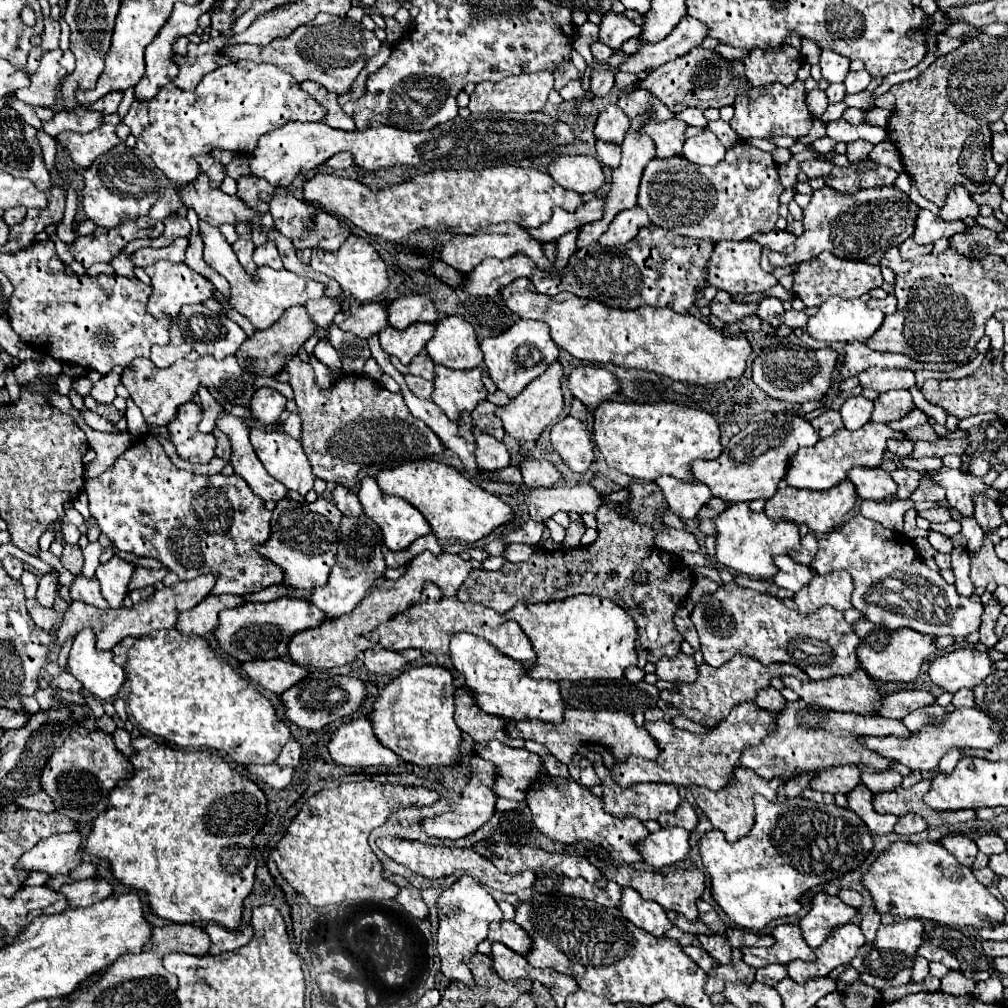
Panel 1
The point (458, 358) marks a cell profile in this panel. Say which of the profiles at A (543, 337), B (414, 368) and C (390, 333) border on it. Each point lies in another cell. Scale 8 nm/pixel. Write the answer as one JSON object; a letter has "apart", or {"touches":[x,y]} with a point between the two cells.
{"A":{"touches":[481,351]},"B":{"touches":[429,356]},"C":{"touches":[430,337]}}

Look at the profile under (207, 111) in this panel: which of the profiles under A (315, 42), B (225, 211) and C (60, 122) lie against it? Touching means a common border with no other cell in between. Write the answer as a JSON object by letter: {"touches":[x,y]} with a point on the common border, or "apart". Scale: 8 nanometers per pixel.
{"A":{"touches":[269,63]},"B":{"touches":[180,199]},"C":"apart"}

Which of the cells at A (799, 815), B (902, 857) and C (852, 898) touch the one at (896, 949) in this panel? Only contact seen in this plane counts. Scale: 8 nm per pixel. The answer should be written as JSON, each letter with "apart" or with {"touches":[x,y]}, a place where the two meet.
{"A":"apart","B":{"touches":[910,918]},"C":"apart"}

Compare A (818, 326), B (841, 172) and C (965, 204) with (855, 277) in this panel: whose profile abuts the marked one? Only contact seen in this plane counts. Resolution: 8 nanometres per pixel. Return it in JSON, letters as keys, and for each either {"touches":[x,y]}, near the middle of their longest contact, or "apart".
{"A":{"touches":[840,296]},"B":"apart","C":"apart"}

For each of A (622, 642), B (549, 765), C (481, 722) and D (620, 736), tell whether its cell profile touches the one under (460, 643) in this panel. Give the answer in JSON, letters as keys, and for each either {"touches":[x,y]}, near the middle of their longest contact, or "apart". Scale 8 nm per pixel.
{"A":{"touches":[537,678]},"B":"apart","C":{"touches":[479,707]},"D":{"touches":[541,719]}}

